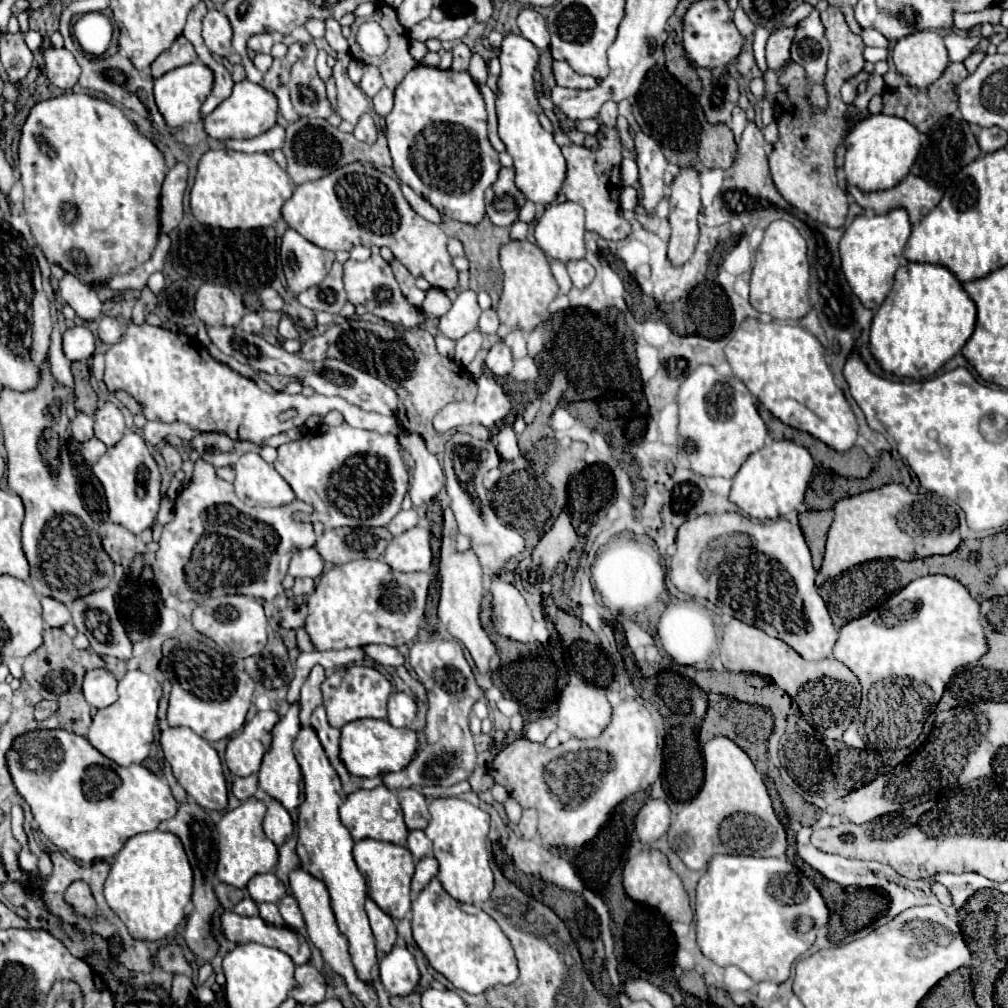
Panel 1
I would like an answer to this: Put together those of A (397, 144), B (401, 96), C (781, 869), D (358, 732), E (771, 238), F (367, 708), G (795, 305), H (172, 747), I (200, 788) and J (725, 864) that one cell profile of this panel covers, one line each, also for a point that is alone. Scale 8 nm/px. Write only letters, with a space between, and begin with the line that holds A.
A B
C J
D
E G
F
H I

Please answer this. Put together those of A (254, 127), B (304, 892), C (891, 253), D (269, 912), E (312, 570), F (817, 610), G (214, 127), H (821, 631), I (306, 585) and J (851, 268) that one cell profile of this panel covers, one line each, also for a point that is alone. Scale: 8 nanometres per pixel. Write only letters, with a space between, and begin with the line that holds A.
A G
B
C J
D
E
F H
I

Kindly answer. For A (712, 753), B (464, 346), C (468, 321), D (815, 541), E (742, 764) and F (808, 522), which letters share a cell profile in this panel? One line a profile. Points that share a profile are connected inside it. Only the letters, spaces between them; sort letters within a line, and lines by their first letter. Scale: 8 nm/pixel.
A E
B
C
D F

